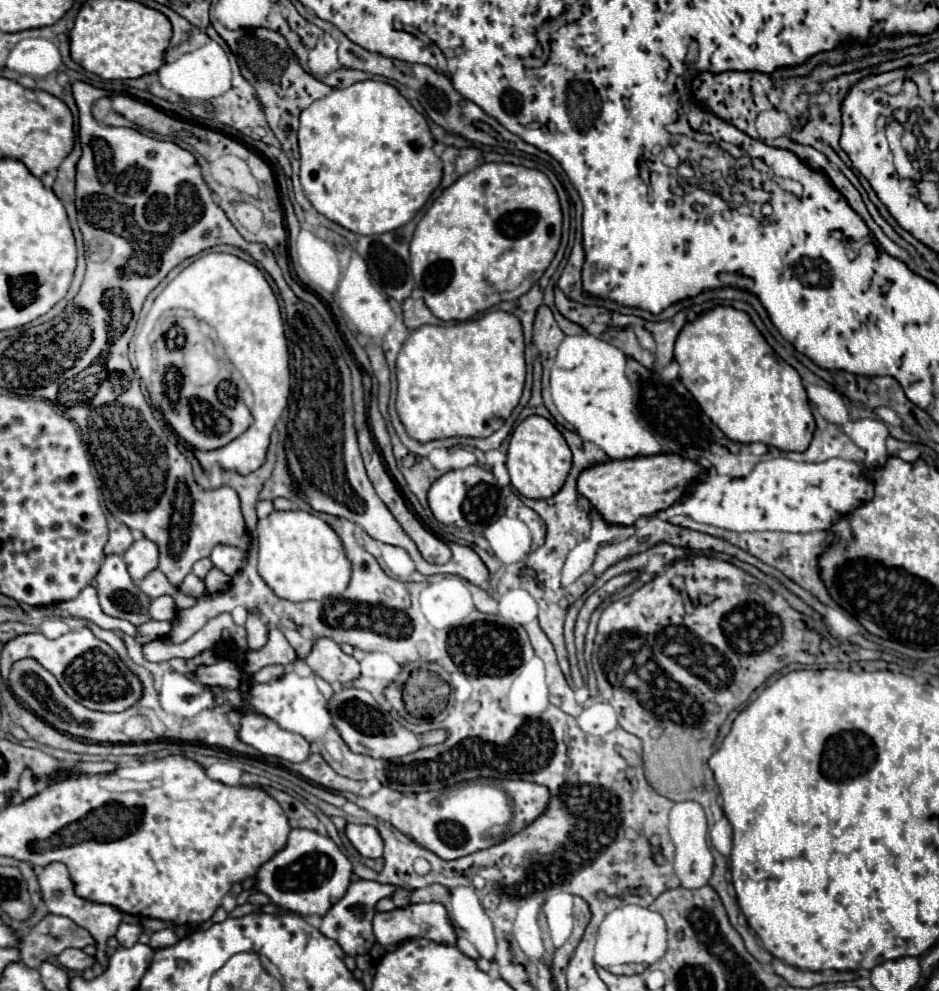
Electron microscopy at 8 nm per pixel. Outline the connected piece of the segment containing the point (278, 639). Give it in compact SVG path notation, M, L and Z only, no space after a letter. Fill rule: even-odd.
M271 627L269 629L269 641L265 647L261 647L259 651L249 651L247 653L247 667L245 667L245 673L247 675L253 675L257 673L259 669L267 667L267 665L287 665L295 661L295 651L293 647L289 645L289 641L285 639L285 635Z

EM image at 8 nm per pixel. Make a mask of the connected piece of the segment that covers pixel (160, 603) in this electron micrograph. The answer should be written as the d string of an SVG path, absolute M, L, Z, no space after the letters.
M165 595L165 597L159 597L159 599L151 601L149 613L155 621L173 621L175 615L177 615L177 609L175 609L173 599Z

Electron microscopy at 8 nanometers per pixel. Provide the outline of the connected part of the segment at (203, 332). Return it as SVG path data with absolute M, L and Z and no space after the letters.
M207 253L185 267L156 297L142 327L144 336L138 337L141 332L131 333L133 337L131 342L129 339L129 352L127 345L127 357L129 355L129 365L140 380L141 375L137 373L139 363L149 353L149 347L161 337L161 323L169 317L177 319L177 325L184 330L183 375L189 377L191 385L205 385L213 381L223 367L231 369L237 383L237 395L255 419L253 425L239 435L239 439L227 443L227 447L211 451L195 449L193 453L203 469L211 469L213 463L223 469L235 469L241 475L259 469L265 461L269 435L289 399L289 353L285 329L269 283L255 265L227 253Z

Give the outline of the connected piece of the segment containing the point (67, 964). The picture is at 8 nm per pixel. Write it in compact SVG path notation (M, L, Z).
M65 949L57 955L57 963L69 971L83 971L95 963L95 957L85 955L81 949Z

